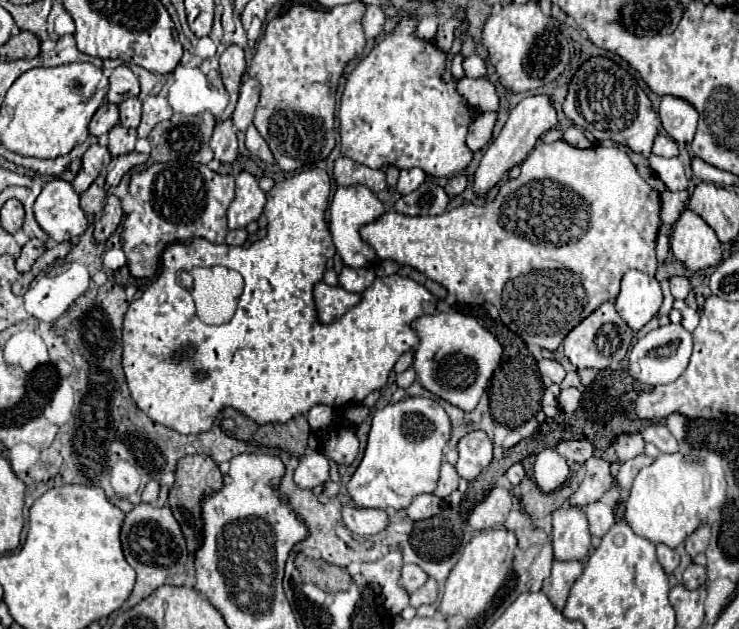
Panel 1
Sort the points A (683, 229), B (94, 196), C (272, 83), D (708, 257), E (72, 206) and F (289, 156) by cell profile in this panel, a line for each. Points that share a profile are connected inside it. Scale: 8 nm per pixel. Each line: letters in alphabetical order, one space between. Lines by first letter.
A D
B
C F
E

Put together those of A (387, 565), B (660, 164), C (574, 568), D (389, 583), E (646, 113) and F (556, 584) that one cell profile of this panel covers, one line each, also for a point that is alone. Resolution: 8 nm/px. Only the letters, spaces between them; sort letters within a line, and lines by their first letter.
A D
B
C F
E

